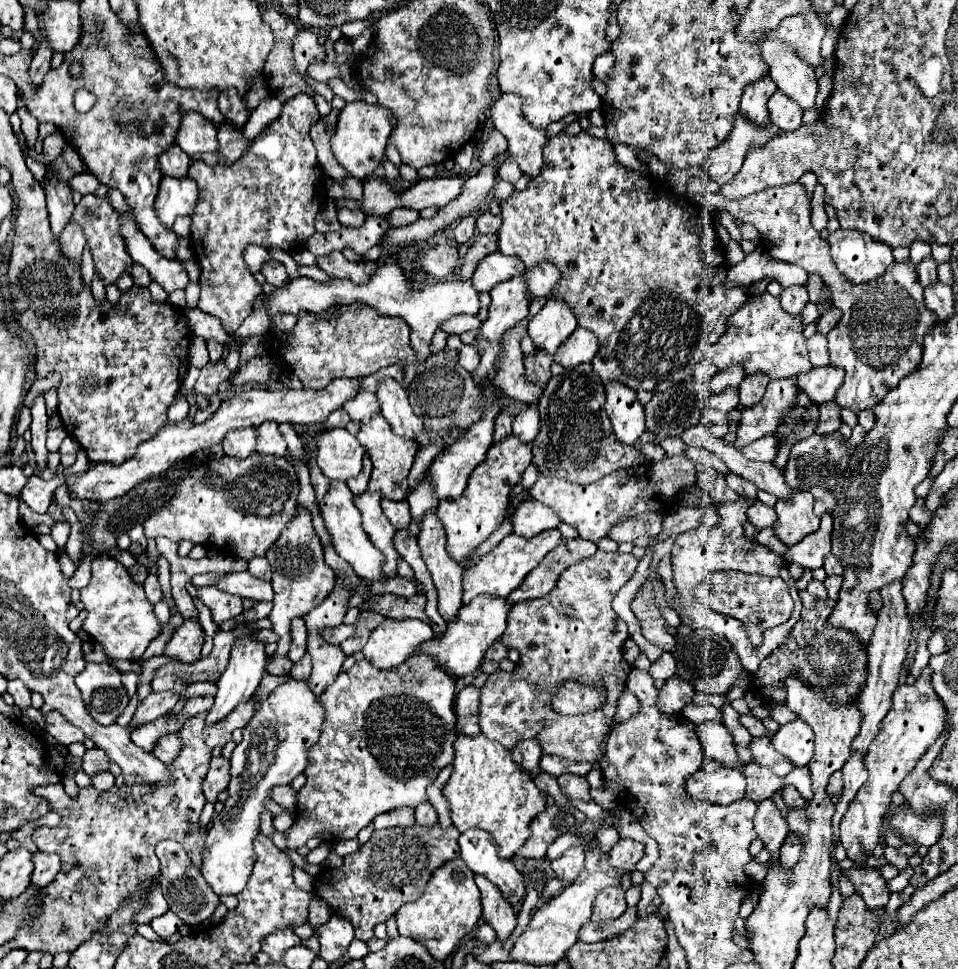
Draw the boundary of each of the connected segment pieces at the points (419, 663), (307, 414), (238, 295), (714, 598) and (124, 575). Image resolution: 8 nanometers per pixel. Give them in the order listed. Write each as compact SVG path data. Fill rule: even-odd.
M410 657L398 669L380 671L366 659L354 663L346 673L340 673L332 685L320 695L320 705L326 711L322 735L308 753L308 767L304 769L306 785L298 791L300 805L296 807L296 821L286 831L288 849L306 845L310 837L320 837L326 843L340 839L354 839L358 831L372 823L380 813L398 807L410 807L428 801L426 789L438 777L440 769L454 761L456 713L454 713L456 681L438 669L432 669L424 657ZM400 673L420 673L414 683L404 683Z
M336 379L336 381L332 381L332 385L328 385L320 391L314 391L314 389L294 391L294 389L290 389L286 393L286 391L268 391L268 389L244 389L240 393L236 393L234 397L224 399L220 403L218 411L206 423L194 425L194 423L190 423L188 417L176 425L168 423L168 425L164 425L164 429L160 429L160 433L156 437L140 443L136 455L132 459L124 461L122 465L96 463L80 479L76 479L72 485L68 485L68 495L74 495L82 501L100 501L100 503L104 503L112 497L120 497L120 495L128 493L128 489L136 487L140 481L160 475L174 461L180 461L180 459L188 457L190 453L196 453L200 449L212 447L212 445L220 443L228 431L242 429L248 425L262 425L264 421L322 425L332 411L340 409L340 405L344 405L344 401L348 397L352 397L352 393L358 393L358 391L360 389L358 389L358 383L354 379Z
M298 93L296 97L288 99L284 103L284 109L278 120L272 122L271 125L267 126L254 141L252 141L252 147L248 147L248 153L244 153L236 163L232 165L222 165L222 167L210 167L206 165L204 161L194 161L188 169L188 177L194 179L198 183L198 189L200 189L200 195L198 195L198 205L196 205L196 213L192 215L192 249L194 249L194 255L202 267L202 275L200 275L200 301L198 301L198 309L212 315L212 317L218 317L224 325L224 329L228 333L234 333L242 321L252 313L252 307L254 307L254 301L258 295L262 295L262 285L254 279L252 271L246 267L244 263L244 249L248 245L260 245L260 247L278 247L278 249L284 249L284 251L292 251L296 247L304 247L306 241L316 233L316 227L314 227L314 219L318 215L318 211L322 209L322 201L326 197L326 187L324 187L324 173L316 161L316 147L310 139L310 127L320 119L318 115L318 109L316 109L316 103L314 103L314 97L312 95L306 95L306 93Z
M718 571L708 581L700 583L694 589L694 597L706 603L710 609L736 617L748 625L752 643L760 643L760 633L768 627L776 627L784 623L792 613L792 597L788 593L786 583L780 577L764 577L764 575L750 575L742 571Z
M102 555L92 561L92 579L80 591L80 599L88 611L82 629L98 641L112 659L136 661L160 633L160 623L152 611L154 605L144 597L144 587L132 581L130 573L116 559Z

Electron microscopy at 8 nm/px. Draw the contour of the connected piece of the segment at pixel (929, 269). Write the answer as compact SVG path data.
M928 255L928 257L924 257L924 261L916 267L916 271L918 271L918 281L920 281L920 285L926 289L926 287L930 287L930 285L936 285L938 283L938 273L936 273L936 261Z

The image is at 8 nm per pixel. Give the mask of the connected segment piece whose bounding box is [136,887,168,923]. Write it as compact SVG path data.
M156 887L156 889L152 889L152 905L150 905L144 913L140 913L140 917L136 917L136 921L148 923L148 921L152 921L154 917L164 915L166 911L168 911L168 903L166 903L164 895L160 895L160 889Z

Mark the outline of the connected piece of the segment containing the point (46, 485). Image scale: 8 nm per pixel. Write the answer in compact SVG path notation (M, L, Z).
M60 467L58 473L56 473L50 481L44 481L44 479L32 475L32 477L28 479L28 483L24 485L24 489L22 489L22 493L20 493L20 499L24 499L26 505L28 505L32 511L36 511L36 513L46 513L48 507L50 507L50 503L52 503L52 497L54 497L56 487L60 487L60 485L66 483L66 479L64 479L64 475L62 475L62 469L64 469L64 467Z

